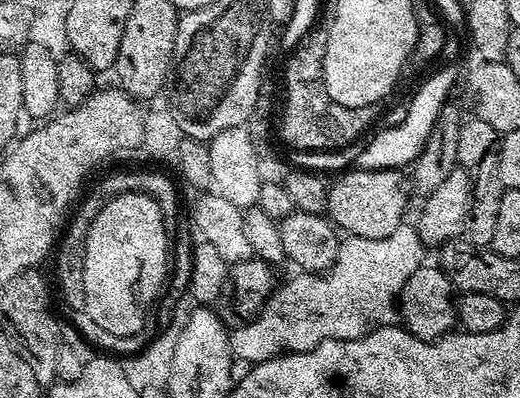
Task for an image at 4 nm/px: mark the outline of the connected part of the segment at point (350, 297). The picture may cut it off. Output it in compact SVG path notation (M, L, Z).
M402 225L389 239L368 239L358 235L349 235L340 240L337 256L329 270L321 273L297 273L297 276L278 290L275 301L266 303L265 310L251 321L242 322L232 328L229 345L238 360L245 365L262 363L285 352L298 350L299 344L312 345L318 342L319 335L313 332L325 330L332 332L338 339L355 339L358 335L366 335L375 327L387 327L396 324L399 319L399 300L403 285L407 285L407 277L415 273L426 262L427 248L422 243L416 226Z

